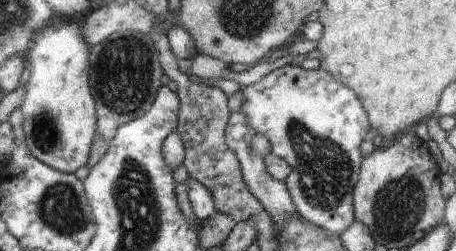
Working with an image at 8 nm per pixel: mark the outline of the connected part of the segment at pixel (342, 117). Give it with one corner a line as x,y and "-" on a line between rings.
286,65
274,69
258,82
245,88
244,112
250,116
250,126
268,139
272,152
289,162
292,172
284,184
294,200
298,214
330,234
342,234
354,221
353,190
358,182
363,161
361,144
370,135
370,122
362,102
332,74
315,65

